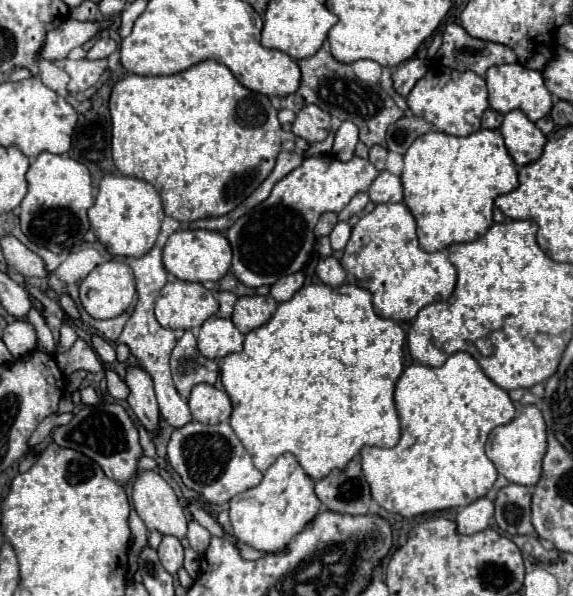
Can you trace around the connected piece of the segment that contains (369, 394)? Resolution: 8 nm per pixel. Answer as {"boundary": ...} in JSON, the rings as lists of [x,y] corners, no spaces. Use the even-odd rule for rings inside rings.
{"boundary":[[[321,282],[309,284],[309,286],[303,286],[291,300],[281,302],[267,324],[251,330],[245,336],[243,350],[237,352],[237,354],[227,354],[223,358],[223,364],[221,364],[221,382],[223,382],[223,388],[229,394],[231,404],[233,404],[233,414],[231,414],[229,422],[231,422],[231,428],[235,430],[235,434],[239,436],[241,444],[247,448],[247,452],[251,452],[253,464],[261,472],[265,472],[279,458],[279,454],[291,452],[291,454],[297,456],[299,464],[303,466],[303,470],[313,480],[321,480],[331,470],[345,468],[361,452],[363,446],[393,448],[401,438],[401,424],[399,424],[399,414],[397,414],[397,408],[395,408],[393,392],[395,392],[395,382],[403,374],[403,342],[405,342],[403,328],[395,320],[379,318],[373,312],[371,294],[365,288],[359,288],[359,286],[353,286],[353,284],[341,284],[337,288],[331,288],[331,286],[321,284]]]}

